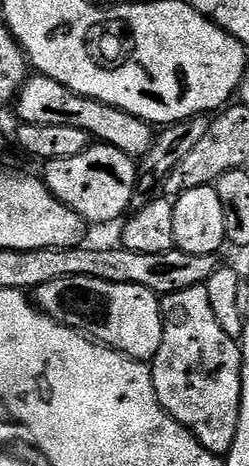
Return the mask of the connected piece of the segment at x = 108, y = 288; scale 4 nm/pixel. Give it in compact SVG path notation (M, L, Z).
M73 276L72 278L56 278L52 282L44 282L44 286L33 289L32 300L36 307L45 315L51 316L56 322L74 328L92 340L123 352L134 360L153 361L160 350L160 342L164 334L162 325L162 302L159 293L135 284L120 282L104 282L100 278Z

